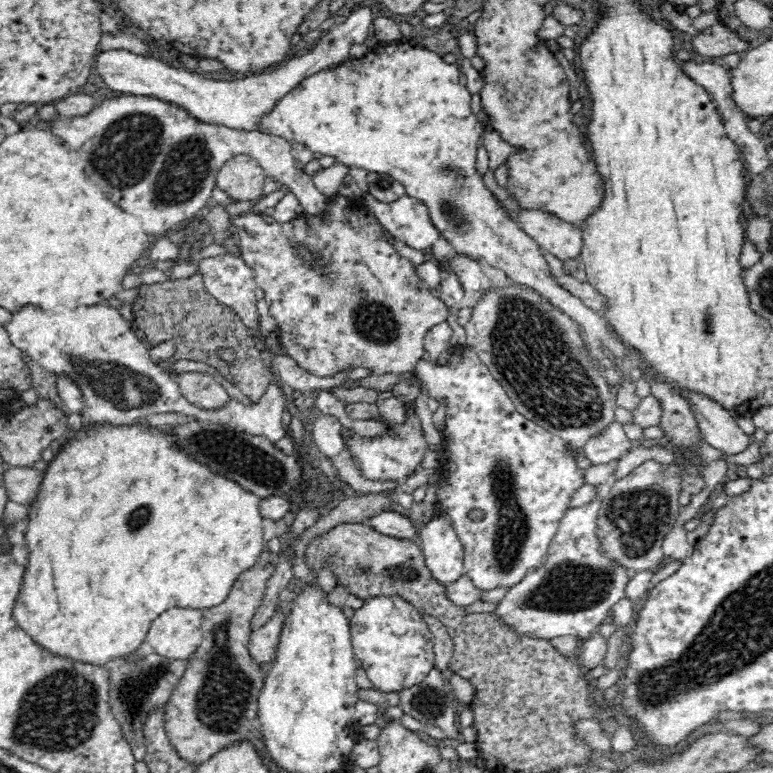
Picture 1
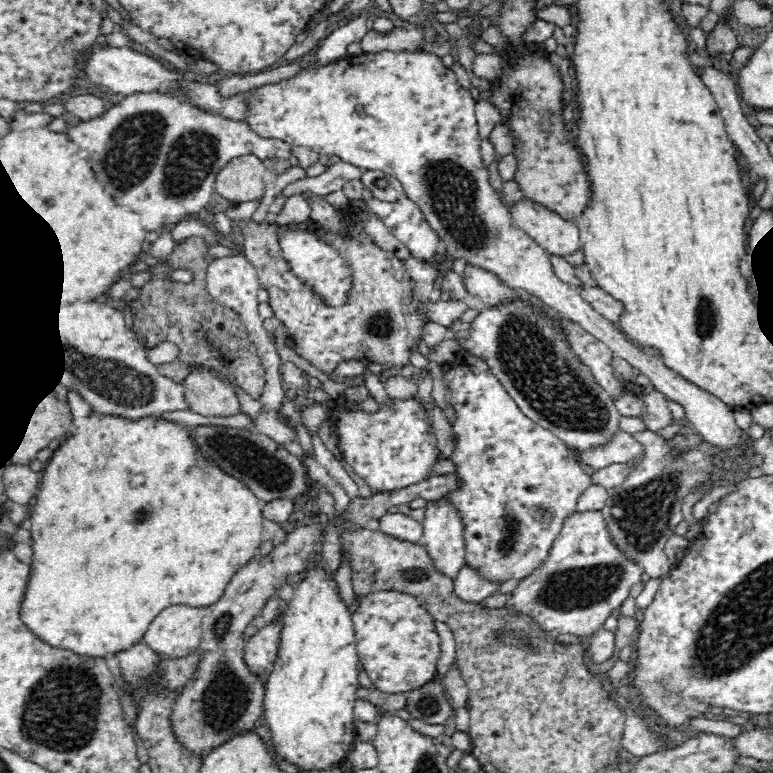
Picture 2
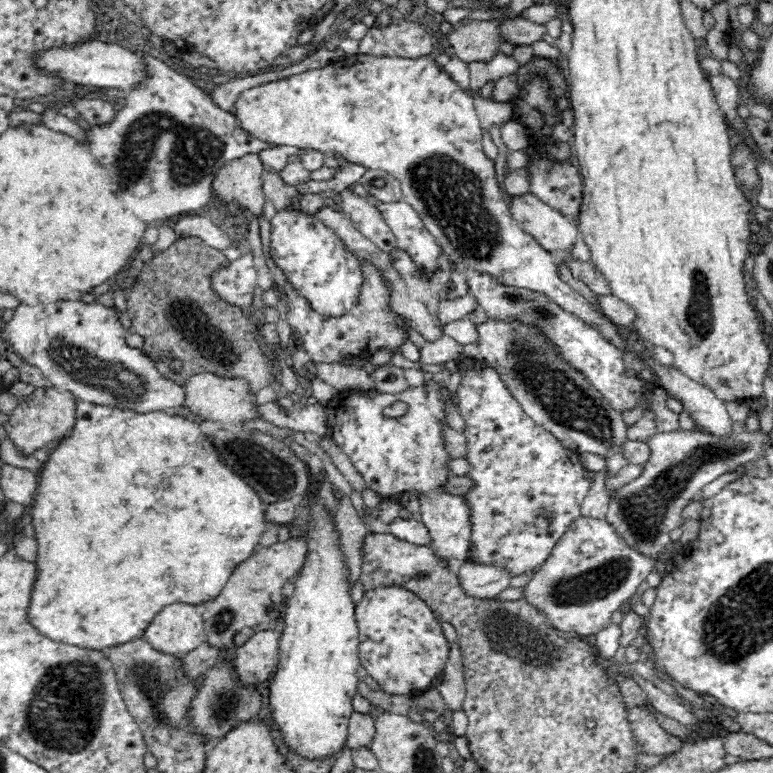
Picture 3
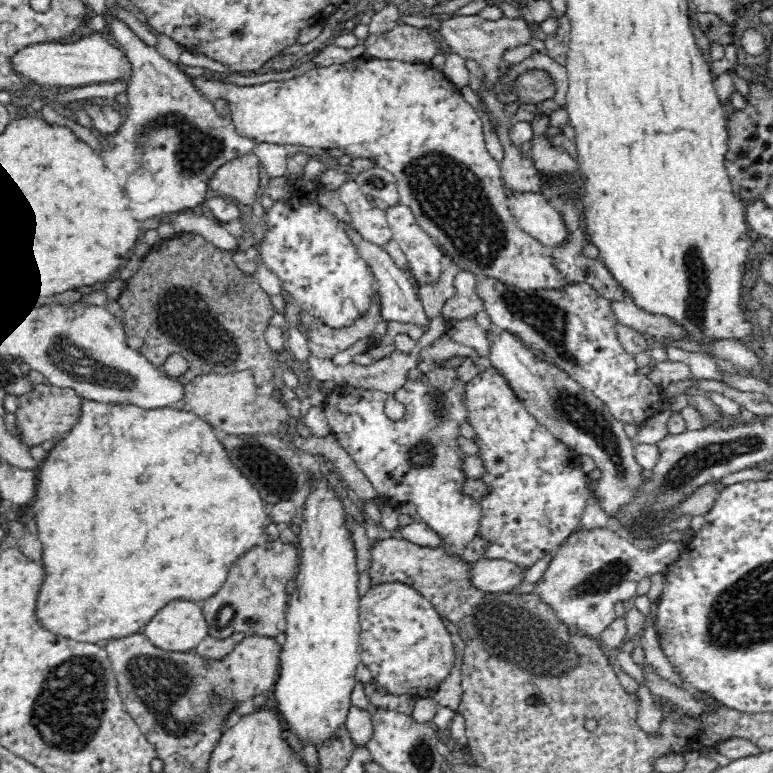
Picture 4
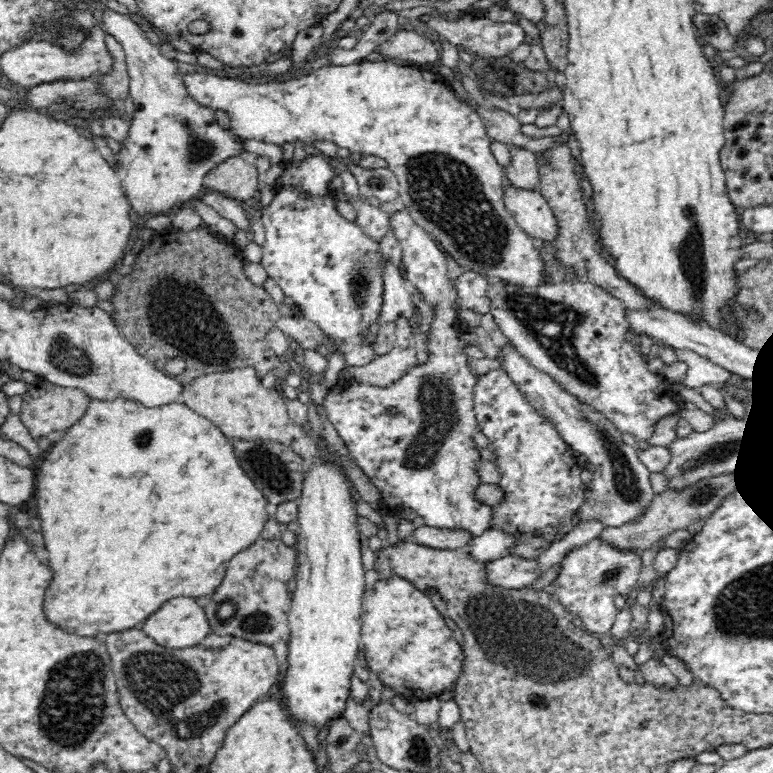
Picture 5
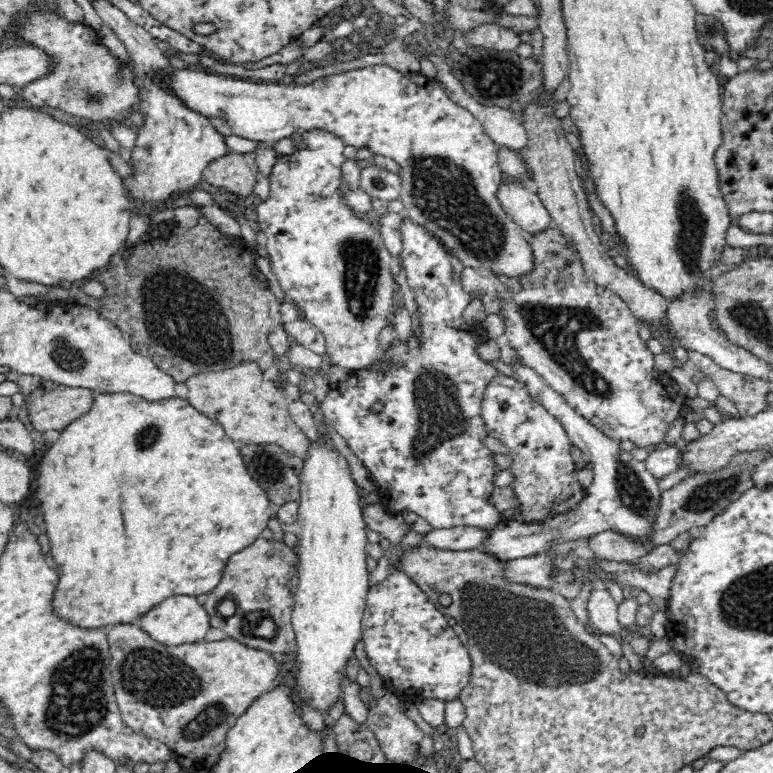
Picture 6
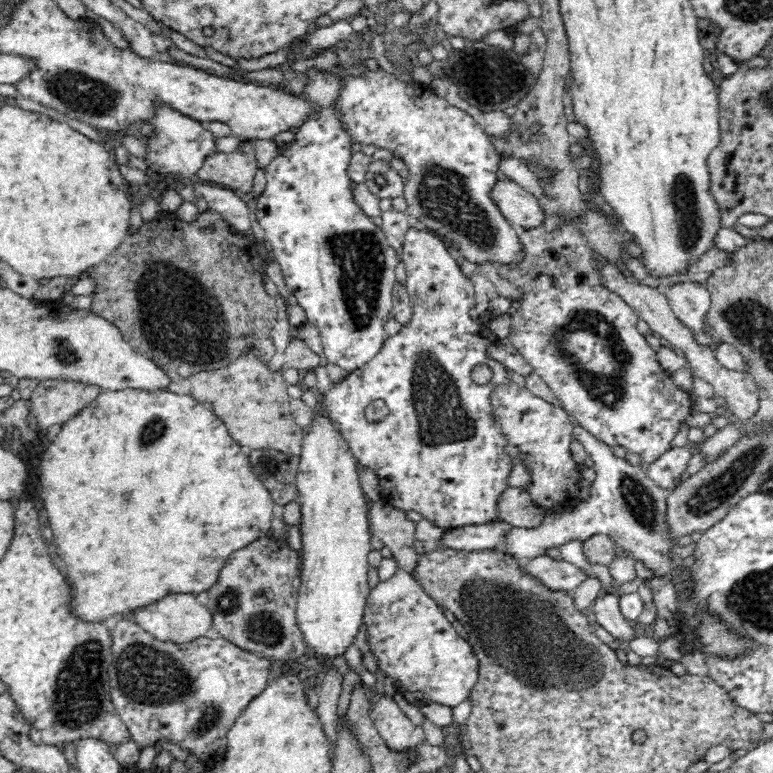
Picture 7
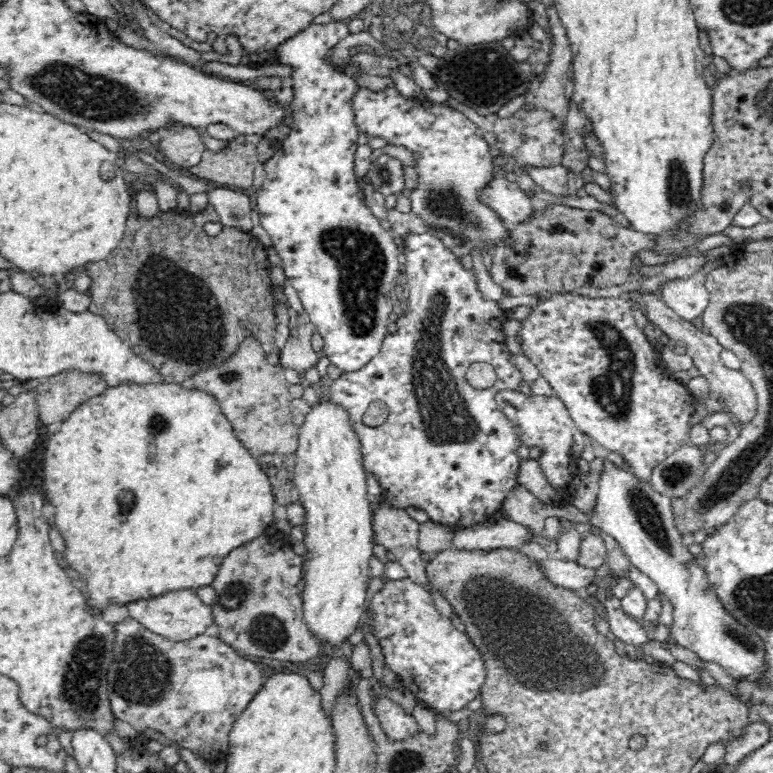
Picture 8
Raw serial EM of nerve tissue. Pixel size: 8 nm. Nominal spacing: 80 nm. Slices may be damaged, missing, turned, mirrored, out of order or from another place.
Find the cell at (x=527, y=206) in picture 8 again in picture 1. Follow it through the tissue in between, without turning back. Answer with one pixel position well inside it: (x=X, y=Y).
(x=562, y=240)

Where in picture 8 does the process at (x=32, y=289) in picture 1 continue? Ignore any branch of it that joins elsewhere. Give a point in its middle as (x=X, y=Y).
(x=55, y=199)

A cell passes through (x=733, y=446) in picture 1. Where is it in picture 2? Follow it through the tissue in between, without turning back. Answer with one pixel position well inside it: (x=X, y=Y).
(x=404, y=114)

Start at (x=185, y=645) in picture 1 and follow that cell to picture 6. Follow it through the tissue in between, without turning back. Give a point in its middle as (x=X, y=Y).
(x=180, y=620)

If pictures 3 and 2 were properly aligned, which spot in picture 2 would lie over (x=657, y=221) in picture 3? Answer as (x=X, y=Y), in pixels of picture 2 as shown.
(x=657, y=221)

